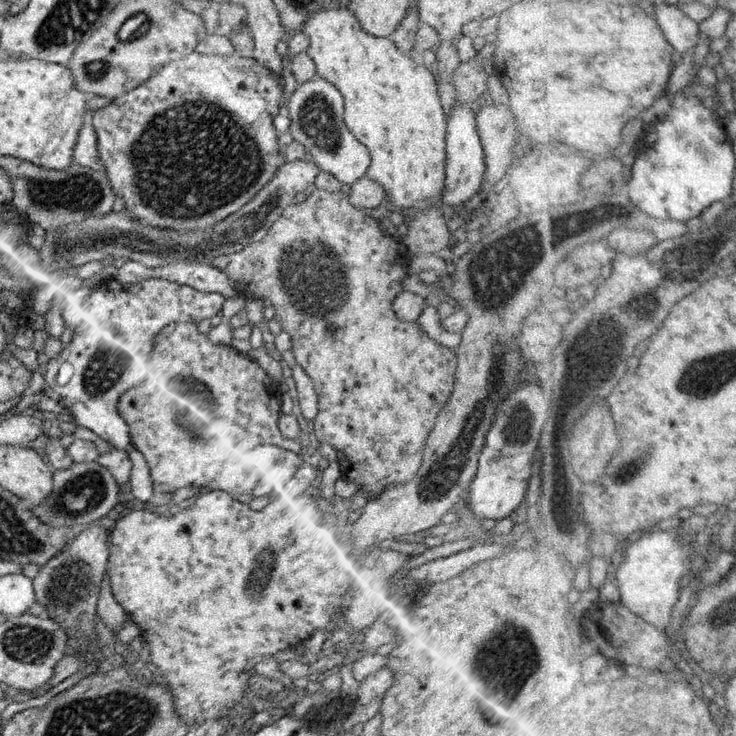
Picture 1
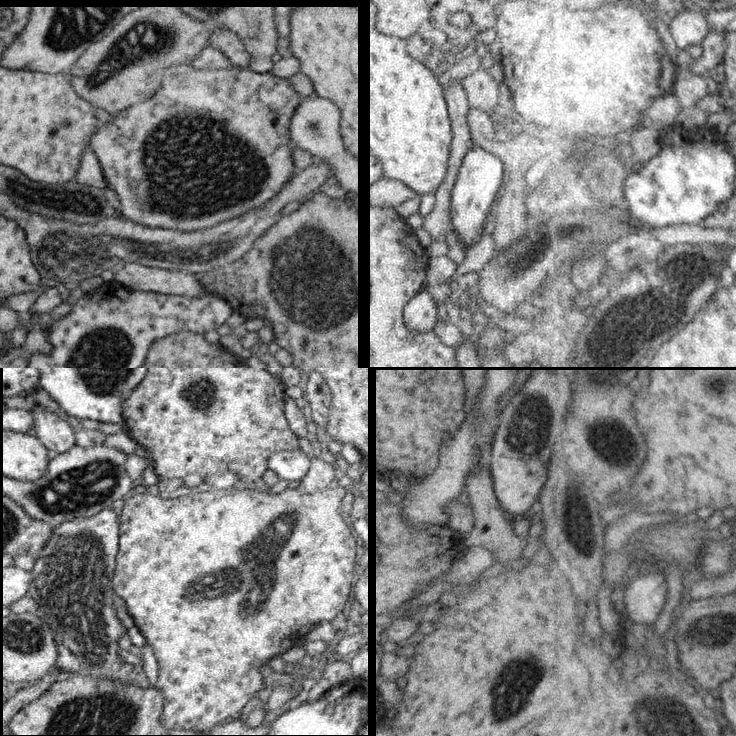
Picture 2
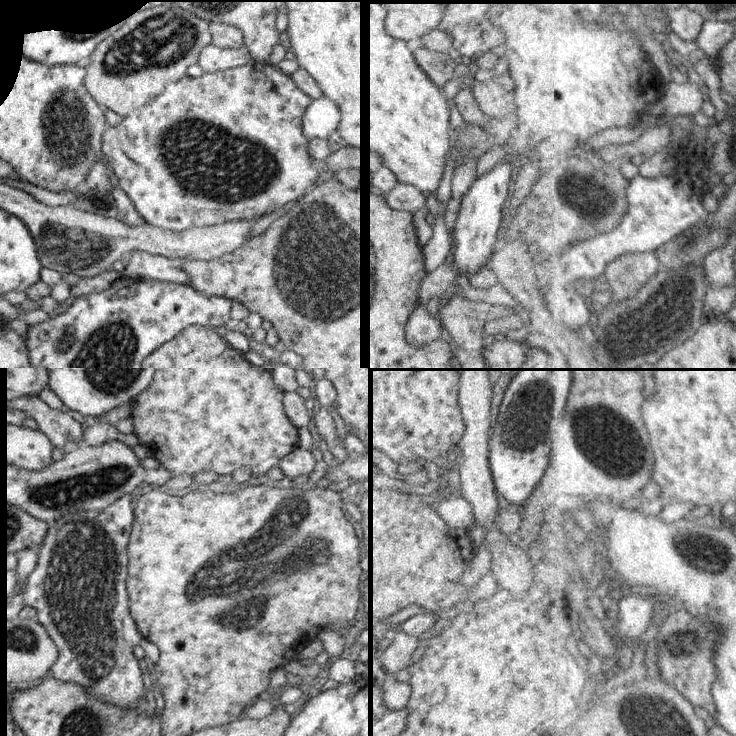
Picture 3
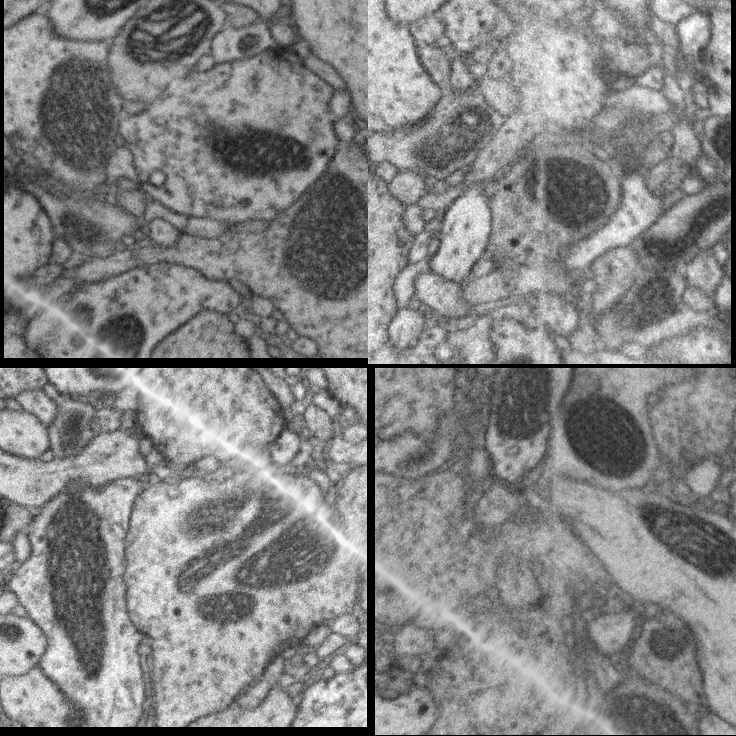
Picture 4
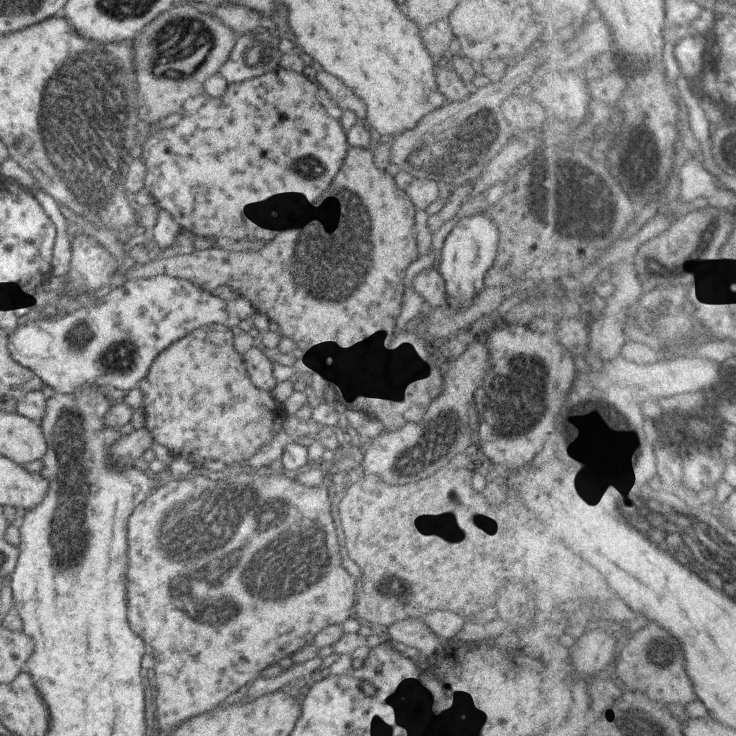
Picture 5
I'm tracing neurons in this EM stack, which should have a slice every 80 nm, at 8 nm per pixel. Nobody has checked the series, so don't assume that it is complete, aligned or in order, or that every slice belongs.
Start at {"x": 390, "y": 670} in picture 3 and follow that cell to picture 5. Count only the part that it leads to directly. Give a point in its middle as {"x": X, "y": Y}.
{"x": 413, "y": 633}

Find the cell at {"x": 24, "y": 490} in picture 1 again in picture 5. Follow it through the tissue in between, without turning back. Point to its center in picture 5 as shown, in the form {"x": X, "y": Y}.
{"x": 11, "y": 436}

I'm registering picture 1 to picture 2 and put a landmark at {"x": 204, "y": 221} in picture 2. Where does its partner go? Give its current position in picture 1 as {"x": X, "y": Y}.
{"x": 209, "y": 211}

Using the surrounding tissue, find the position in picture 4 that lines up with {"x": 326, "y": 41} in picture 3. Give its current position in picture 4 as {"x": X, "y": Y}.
{"x": 335, "y": 25}

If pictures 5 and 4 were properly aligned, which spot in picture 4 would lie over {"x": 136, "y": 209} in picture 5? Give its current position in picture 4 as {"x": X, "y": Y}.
{"x": 136, "y": 195}

